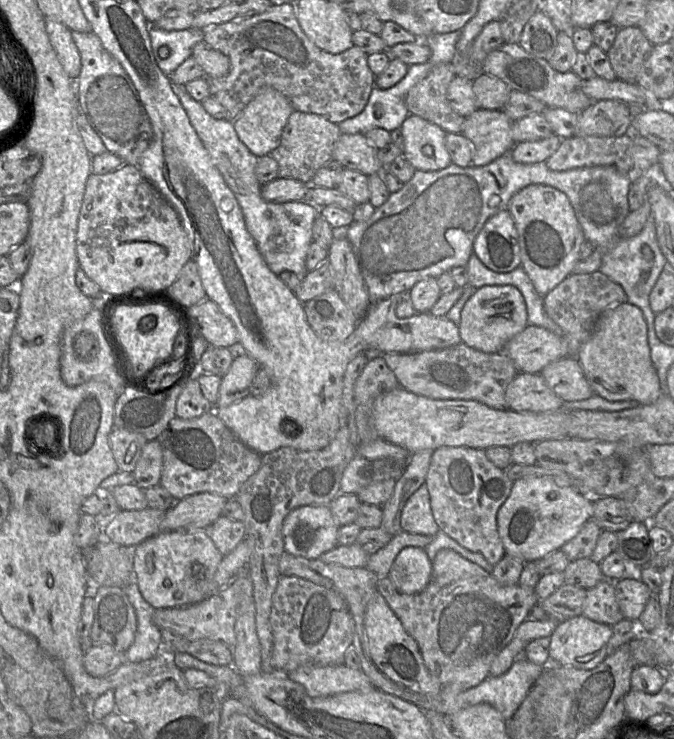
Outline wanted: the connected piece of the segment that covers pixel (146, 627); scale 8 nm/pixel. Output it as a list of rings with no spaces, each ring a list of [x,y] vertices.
[[[131,582],[124,587],[124,590],[137,618],[135,639],[125,652],[125,661],[137,663],[151,659],[163,651],[163,636],[153,622],[155,609],[143,598],[137,584]]]

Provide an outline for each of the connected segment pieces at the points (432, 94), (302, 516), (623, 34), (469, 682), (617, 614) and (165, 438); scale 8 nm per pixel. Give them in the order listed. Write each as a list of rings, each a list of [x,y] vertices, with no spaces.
[[[452,63],[434,66],[405,96],[410,114],[438,125],[446,133],[462,133],[465,118],[456,113],[447,99],[450,82],[455,78]]]
[[[302,506],[283,522],[284,548],[296,557],[318,559],[338,545],[338,532],[330,506]]]
[[[638,26],[620,28],[607,52],[617,79],[635,83],[652,47]]]
[[[442,549],[437,553],[434,561],[432,562],[432,575],[430,582],[422,592],[412,595],[403,594],[395,588],[389,577],[380,579],[377,589],[379,593],[381,593],[381,595],[384,597],[391,610],[398,617],[406,632],[411,635],[413,639],[417,642],[423,661],[429,672],[435,678],[437,678],[442,685],[455,683],[461,686],[464,690],[476,687],[489,676],[490,666],[494,659],[511,642],[518,627],[527,619],[530,610],[537,603],[539,603],[538,597],[535,593],[535,589],[524,588],[521,587],[519,584],[512,586],[502,585],[497,580],[495,580],[490,573],[486,572],[478,565],[466,560],[457,552],[451,549]]]
[[[603,579],[587,590],[581,615],[611,627],[624,619],[616,600],[613,581]]]
[[[212,411],[193,419],[174,417],[157,440],[163,453],[160,485],[176,501],[204,492],[214,493],[227,499],[234,498],[241,485],[261,466],[262,455],[248,448]]]

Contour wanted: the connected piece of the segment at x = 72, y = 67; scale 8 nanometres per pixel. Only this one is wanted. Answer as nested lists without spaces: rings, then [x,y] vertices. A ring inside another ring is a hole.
[[[46,19],[46,32],[66,74],[76,80],[81,71],[81,57],[72,38],[72,31],[53,19]]]

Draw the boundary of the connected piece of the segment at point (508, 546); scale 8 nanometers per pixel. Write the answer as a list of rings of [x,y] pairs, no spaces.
[[[522,478],[513,482],[509,497],[497,512],[498,534],[506,554],[525,563],[535,562],[560,550],[592,519],[592,515],[593,497],[583,496],[574,483],[559,486],[546,478]]]

